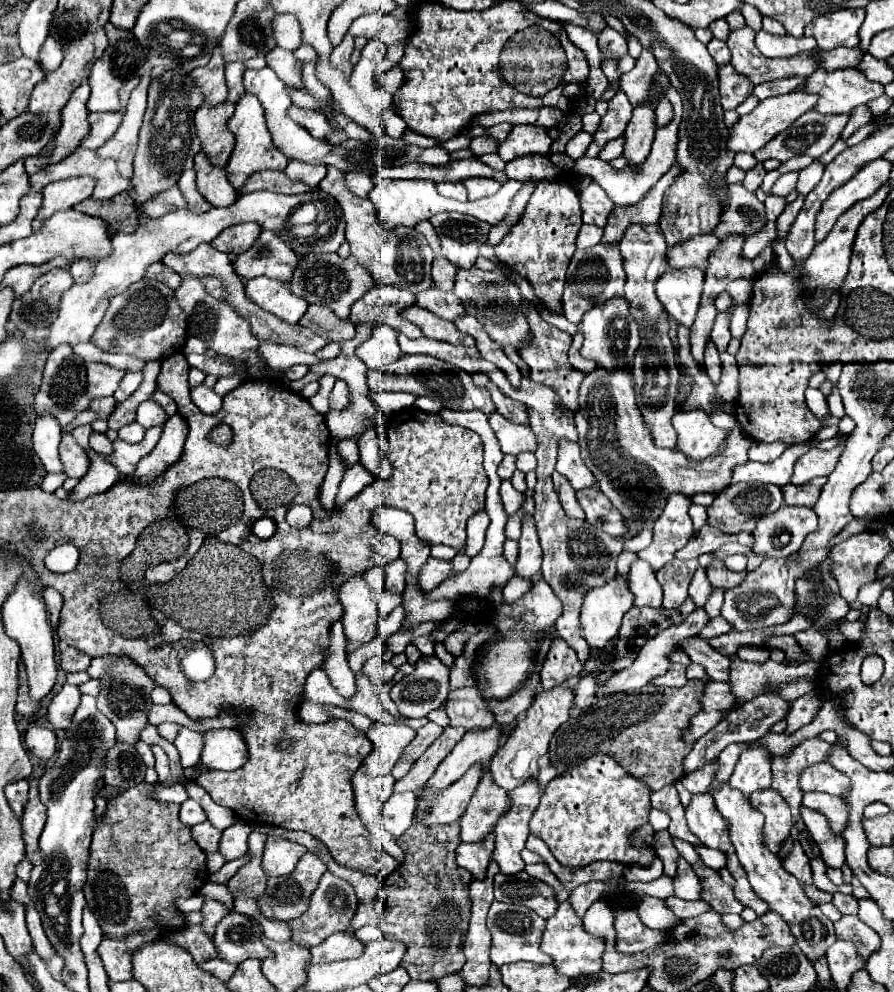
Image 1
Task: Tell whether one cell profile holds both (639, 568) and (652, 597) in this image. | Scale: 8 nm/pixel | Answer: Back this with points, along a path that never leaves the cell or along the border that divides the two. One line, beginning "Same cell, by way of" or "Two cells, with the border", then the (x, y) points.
Same cell, by way of (650, 582)

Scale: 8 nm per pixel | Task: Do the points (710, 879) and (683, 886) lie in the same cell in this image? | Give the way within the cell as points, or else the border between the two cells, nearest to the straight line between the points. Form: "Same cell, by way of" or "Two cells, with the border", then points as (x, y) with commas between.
Two cells, with the border (680, 855), (682, 855), (689, 863), (691, 863), (691, 865), (694, 867), (695, 875), (698, 875), (699, 883), (702, 883), (701, 899)

